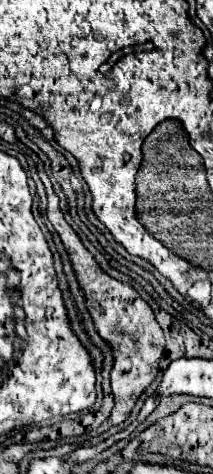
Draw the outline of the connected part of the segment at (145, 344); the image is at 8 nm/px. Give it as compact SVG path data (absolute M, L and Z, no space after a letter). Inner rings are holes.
M32 153L32 161L38 165L38 173L40 179L46 187L48 193L48 219L54 225L54 229L60 233L62 243L66 247L66 251L70 253L72 259L72 267L76 271L78 283L86 293L86 305L92 313L94 325L98 329L98 333L102 335L102 339L106 339L112 349L114 349L114 367L112 367L112 393L114 393L114 409L112 415L108 417L108 421L104 421L96 431L92 431L92 435L100 435L104 431L108 431L114 425L120 425L124 421L124 417L130 415L132 407L136 405L138 397L148 389L148 385L154 381L156 373L158 373L158 361L164 353L164 333L160 329L160 325L154 319L154 311L150 309L150 305L146 301L142 301L142 297L136 293L134 287L112 279L110 275L106 275L102 271L102 267L96 263L96 259L92 257L92 253L82 245L78 233L70 227L70 223L64 219L64 213L60 209L60 199L52 189L52 183L46 175L44 163L40 161L40 157L36 153Z

